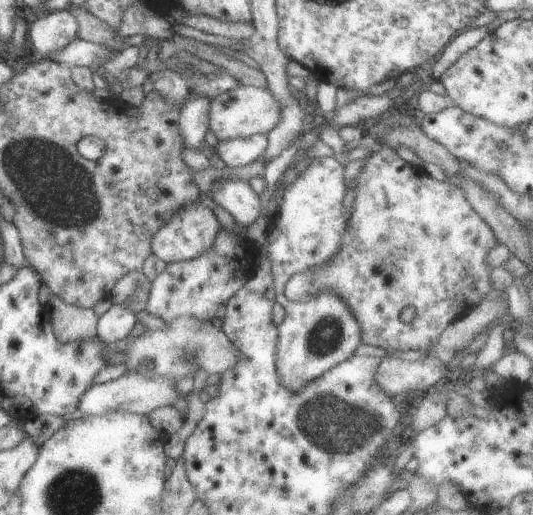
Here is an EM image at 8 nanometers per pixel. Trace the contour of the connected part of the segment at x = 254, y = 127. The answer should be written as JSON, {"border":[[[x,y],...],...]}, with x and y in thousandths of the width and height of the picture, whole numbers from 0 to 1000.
{"border":[[[462,167],[413,181],[394,196],[390,212],[390,243],[394,252],[405,264],[405,278],[413,274],[435,274],[450,266],[469,266],[477,260],[503,260],[518,243],[525,239],[525,200],[522,192],[507,181],[507,173],[488,167]]]}

